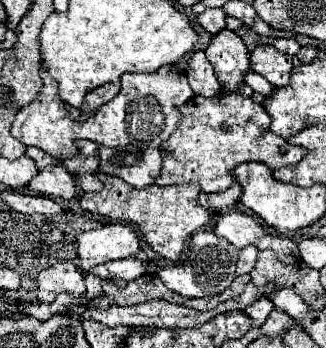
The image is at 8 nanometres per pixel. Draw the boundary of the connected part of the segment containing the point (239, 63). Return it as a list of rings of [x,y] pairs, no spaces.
[[[223,28],[211,38],[205,54],[221,86],[235,92],[237,86],[243,84],[243,76],[249,72],[249,52],[243,40],[235,32]]]

